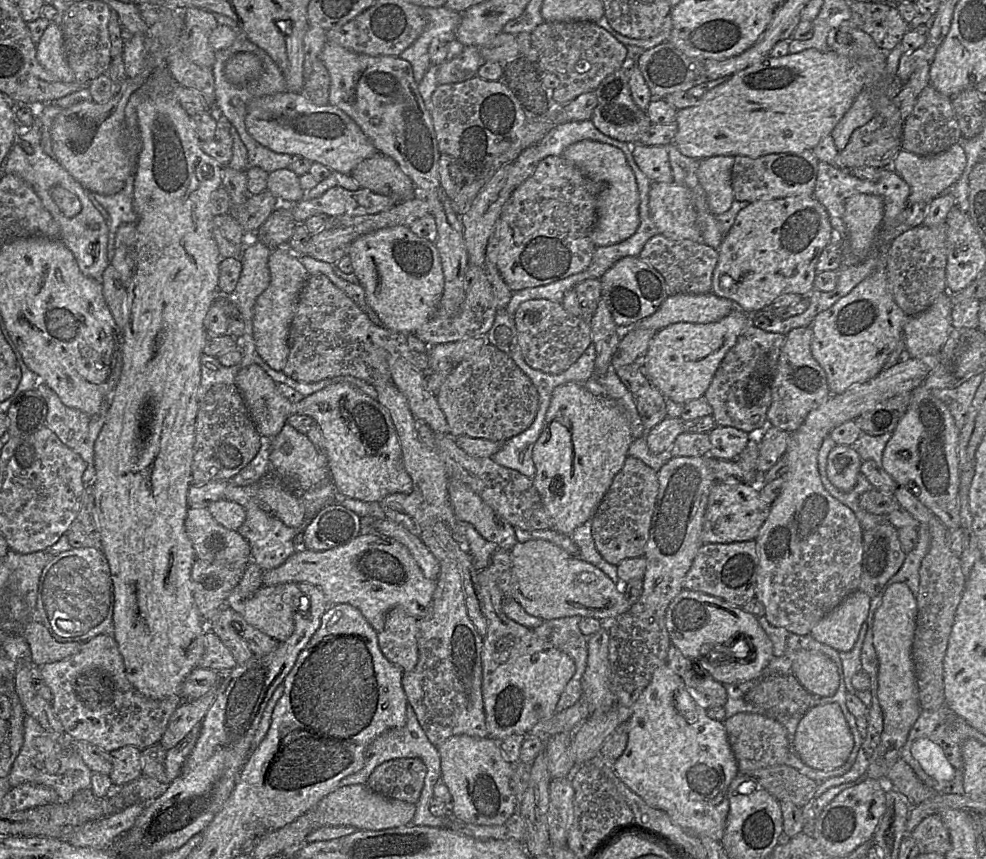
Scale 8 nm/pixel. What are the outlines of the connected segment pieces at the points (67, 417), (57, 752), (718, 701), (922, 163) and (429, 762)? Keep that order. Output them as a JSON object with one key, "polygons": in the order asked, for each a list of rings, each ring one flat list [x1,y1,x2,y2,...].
{"polygons":[[[39,382,35,390,41,394,47,404,48,412,45,421,46,426,59,438,59,440,65,446,70,448,85,461,87,468,83,473,82,480,85,486,92,487,93,489,93,478,95,476,94,444,105,424,109,402,105,403,97,414,89,416,77,409,65,406,57,394,43,382]],[[25,715,24,742,9,773,12,787,29,782,51,787,59,801,69,802,74,795,89,789,93,772,74,751,64,747,63,735,49,733,33,718]],[[672,643,666,659,671,669,684,680,686,691,698,705,705,710,724,706,727,700,725,686,697,662,685,657]],[[960,144,952,145,948,150,932,156,900,150,893,160,893,171,897,173,910,187,907,204,930,203,945,190,953,188,961,178,967,164,966,153]],[[407,704,406,706,406,720,404,726,400,728,390,728,379,736,377,736,368,746,365,754,365,762,362,769,358,772,349,775,340,781,337,789,353,785,353,784,365,784,368,777,373,770,380,764,398,758,419,758,426,766,426,776,424,779,424,785,420,794,420,797,416,803,415,814,412,818,411,824,414,825,426,825,433,827,446,827,449,820,453,817,434,816,429,810,429,804,433,798,433,788,436,782,441,779,441,764,439,750,434,746,427,738,424,730,422,729,417,716,413,708]]]}

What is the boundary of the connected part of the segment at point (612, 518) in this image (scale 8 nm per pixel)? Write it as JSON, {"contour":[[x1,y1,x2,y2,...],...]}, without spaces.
{"contour":[[628,456,623,467,613,478,612,484,596,513,592,518,591,532,598,552,602,557,613,565,618,565,626,558,643,556,644,548,649,538,651,519,654,512,655,502,659,491,657,472,642,460,633,456]]}

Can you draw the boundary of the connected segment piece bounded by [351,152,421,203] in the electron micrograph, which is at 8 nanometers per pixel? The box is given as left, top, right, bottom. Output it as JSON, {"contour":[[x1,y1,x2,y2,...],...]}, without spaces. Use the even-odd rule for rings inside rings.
{"contour":[[380,152,361,161,352,170,351,176,361,188,388,196,396,203,421,197,410,177,398,163]]}

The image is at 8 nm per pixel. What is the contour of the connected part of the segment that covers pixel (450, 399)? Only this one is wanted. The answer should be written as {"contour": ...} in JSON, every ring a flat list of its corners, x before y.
{"contour":[[486,343,478,352,456,365,436,393,449,434,454,438,469,436,490,441,505,441,526,430,534,421,539,408,539,394,531,379,503,351]]}

